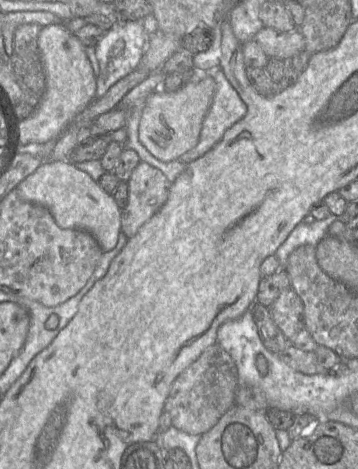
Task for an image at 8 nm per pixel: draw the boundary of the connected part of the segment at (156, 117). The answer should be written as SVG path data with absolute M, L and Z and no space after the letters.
M201 73L174 92L156 90L146 99L139 123L139 140L145 148L163 162L180 159L193 149L200 137L203 120L210 108L216 83L210 74Z

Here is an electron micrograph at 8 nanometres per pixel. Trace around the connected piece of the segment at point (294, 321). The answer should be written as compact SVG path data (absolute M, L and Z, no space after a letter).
M291 287L281 292L269 309L273 321L288 341L305 328L302 300Z

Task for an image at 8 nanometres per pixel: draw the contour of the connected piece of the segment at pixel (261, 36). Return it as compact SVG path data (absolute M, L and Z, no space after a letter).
M264 26L253 40L262 47L269 59L276 58L286 62L305 48L305 38L298 29L284 32Z

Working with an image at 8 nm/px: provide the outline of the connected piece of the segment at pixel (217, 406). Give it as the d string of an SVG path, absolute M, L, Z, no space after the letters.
M215 343L175 379L164 411L170 415L173 427L192 435L202 435L235 405L237 389L237 367L231 356Z

